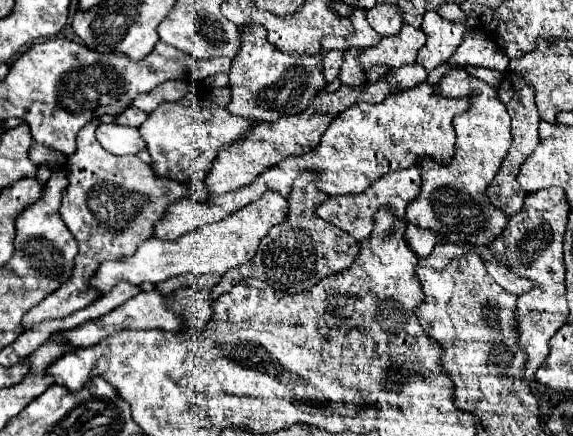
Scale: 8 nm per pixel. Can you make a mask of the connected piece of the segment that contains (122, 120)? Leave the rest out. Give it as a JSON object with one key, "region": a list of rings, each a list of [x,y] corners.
{"region":[[[129,106],[129,108],[119,116],[119,124],[139,128],[139,126],[143,124],[143,120],[145,120],[145,118],[147,118],[147,112],[143,112],[143,110],[135,108],[135,106]]]}

